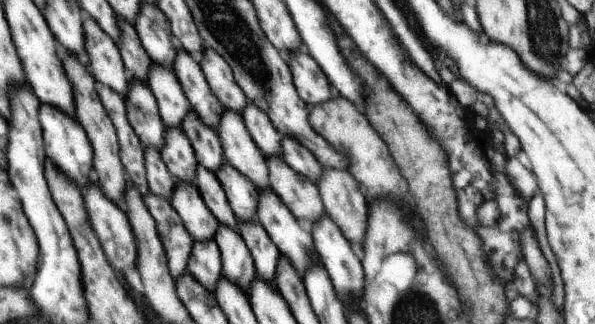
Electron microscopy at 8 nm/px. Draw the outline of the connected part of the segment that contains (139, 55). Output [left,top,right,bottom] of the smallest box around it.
[118,17,152,84]

